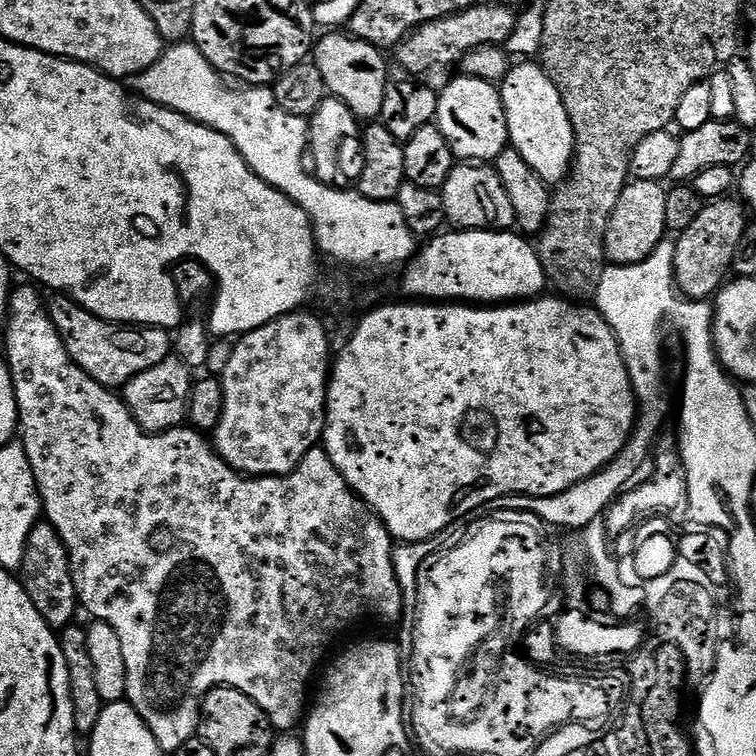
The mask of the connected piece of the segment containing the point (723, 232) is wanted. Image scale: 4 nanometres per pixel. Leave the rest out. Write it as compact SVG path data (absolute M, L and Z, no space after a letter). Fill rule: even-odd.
M721 198L705 203L702 214L675 241L676 286L687 299L708 302L724 287L732 272L734 254L750 223L749 209L739 199Z

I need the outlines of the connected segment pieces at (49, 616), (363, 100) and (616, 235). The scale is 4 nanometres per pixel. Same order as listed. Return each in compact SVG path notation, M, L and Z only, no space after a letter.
M50 523L36 524L30 534L24 555L22 583L30 602L34 602L38 614L42 614L44 621L53 630L67 628L77 619L78 597L72 581L72 563L58 530L54 530L54 526Z
M332 30L314 44L314 63L322 70L329 97L346 102L361 122L375 121L382 114L382 98L390 83L385 53L370 42L359 40L344 30Z
M633 179L624 187L604 235L604 255L613 265L642 262L665 240L667 197L665 185L655 180Z

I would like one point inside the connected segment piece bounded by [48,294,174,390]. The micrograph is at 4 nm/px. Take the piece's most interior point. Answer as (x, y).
(113, 354)

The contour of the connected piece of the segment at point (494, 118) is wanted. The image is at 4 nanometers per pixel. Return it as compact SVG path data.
M460 74L457 80L452 80L438 92L440 101L436 107L435 125L442 130L446 142L450 146L453 157L460 162L494 162L498 154L509 147L508 123L506 110L500 97L500 89L493 81L479 80L467 74Z

